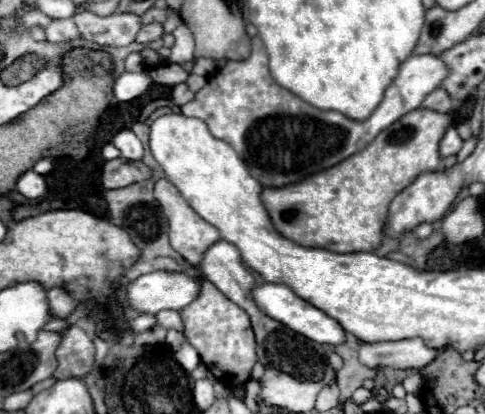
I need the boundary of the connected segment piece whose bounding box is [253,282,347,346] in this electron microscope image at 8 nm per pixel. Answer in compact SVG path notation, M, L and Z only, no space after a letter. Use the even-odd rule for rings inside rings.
M259 284L255 290L253 290L253 298L257 302L257 306L273 320L285 324L287 328L291 328L293 332L313 340L313 342L319 342L319 344L329 344L329 346L339 346L339 344L345 344L347 342L347 336L345 336L345 330L341 328L341 324L337 324L337 320L333 320L329 314L321 312L319 308L315 308L313 304L301 300L299 296L293 294L293 290L289 290L287 286L283 284Z

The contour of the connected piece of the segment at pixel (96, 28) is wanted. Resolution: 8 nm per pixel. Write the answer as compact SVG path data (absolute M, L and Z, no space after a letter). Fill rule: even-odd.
M81 10L73 16L81 36L97 42L99 46L127 46L135 40L143 22L137 14L115 12L111 16L97 16L89 10Z

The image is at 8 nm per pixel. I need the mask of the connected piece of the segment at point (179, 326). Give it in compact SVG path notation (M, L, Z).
M161 310L157 314L157 322L163 326L163 328L175 328L179 332L183 332L183 322L181 322L181 316L177 310Z

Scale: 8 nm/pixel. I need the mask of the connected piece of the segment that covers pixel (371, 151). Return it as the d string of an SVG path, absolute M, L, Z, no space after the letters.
M417 108L397 120L393 126L383 130L365 150L349 156L347 160L327 168L325 172L313 174L293 186L285 188L263 188L263 202L269 210L269 216L275 228L293 242L309 248L325 248L331 252L363 252L377 250L383 240L385 216L387 208L397 196L397 192L405 190L421 172L437 172L441 166L439 158L439 142L445 136L447 128L453 126L451 114L433 112L427 108Z

